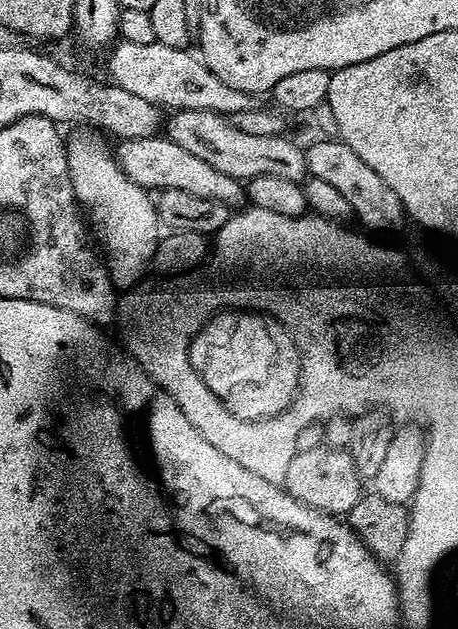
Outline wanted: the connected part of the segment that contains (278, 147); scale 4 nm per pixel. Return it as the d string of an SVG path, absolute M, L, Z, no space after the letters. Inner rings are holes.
M178 109L174 115L165 120L165 138L176 141L188 153L200 157L200 161L208 161L220 173L228 173L228 177L245 181L260 173L276 173L278 177L301 180L307 174L306 152L290 140L289 134L263 137L262 134L244 133L236 125L228 122L227 116L218 115L215 111L204 109Z

